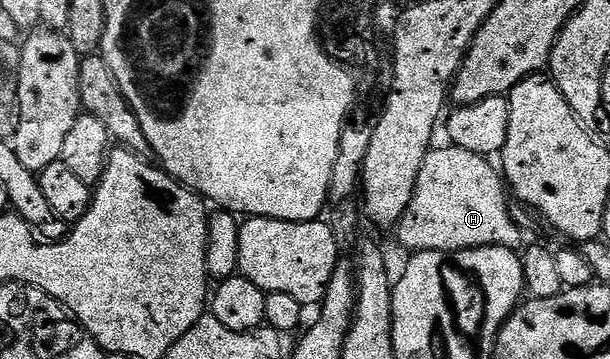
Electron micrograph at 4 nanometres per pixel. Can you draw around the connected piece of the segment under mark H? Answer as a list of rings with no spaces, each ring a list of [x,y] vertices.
[[[453,145],[445,146],[435,146],[424,157],[424,165],[420,165],[420,177],[412,193],[412,201],[397,225],[396,234],[399,241],[407,247],[407,252],[463,251],[473,247],[521,248],[523,228],[514,222],[508,188],[499,168],[495,164],[493,167],[490,164],[493,162],[485,155],[468,153],[468,149],[460,149]]]

